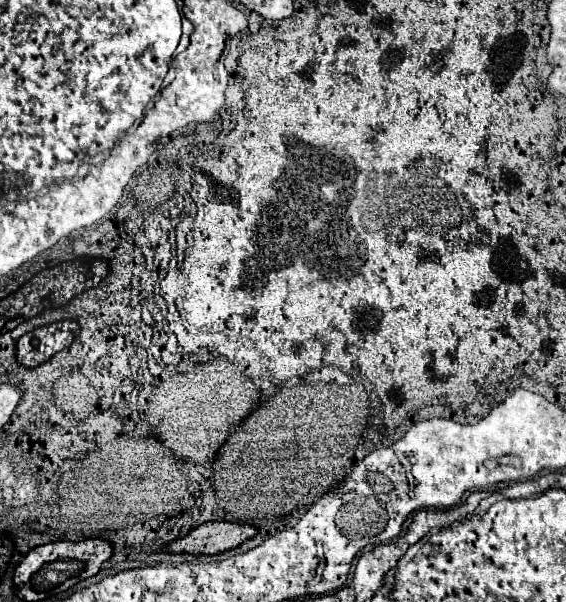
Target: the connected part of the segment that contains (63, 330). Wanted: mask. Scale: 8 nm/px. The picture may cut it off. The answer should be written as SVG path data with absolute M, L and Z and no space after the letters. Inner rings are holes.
M60 320L46 328L36 328L24 334L16 342L16 356L24 368L36 368L50 356L70 346L78 334L78 324L72 320Z

